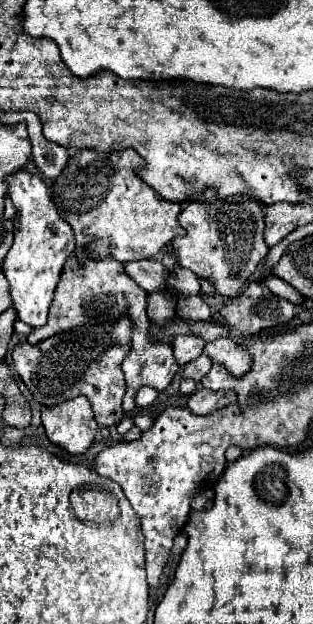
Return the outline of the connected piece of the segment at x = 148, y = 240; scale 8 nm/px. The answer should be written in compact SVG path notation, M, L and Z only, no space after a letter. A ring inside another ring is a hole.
M72 150L70 152L70 158L68 158L68 164L66 164L66 168L62 170L62 174L54 180L54 184L52 184L52 200L54 200L54 204L56 204L56 208L58 208L58 214L72 226L72 230L74 230L74 234L76 234L76 258L78 258L78 264L82 266L86 260L104 260L104 258L108 258L108 256L112 256L114 260L118 260L118 262L132 262L132 260L148 260L148 258L154 258L164 246L168 246L170 244L170 240L174 240L176 236L182 236L182 226L178 224L178 214L182 212L182 206L180 204L174 204L174 202L168 202L168 200L164 200L164 198L160 198L160 195L157 192L154 192L148 184L144 184L138 176L136 176L136 172L134 172L134 166L136 164L142 164L144 160L134 152L134 150L114 150L114 152L110 152L110 154L100 154L100 152L94 152L94 150Z

